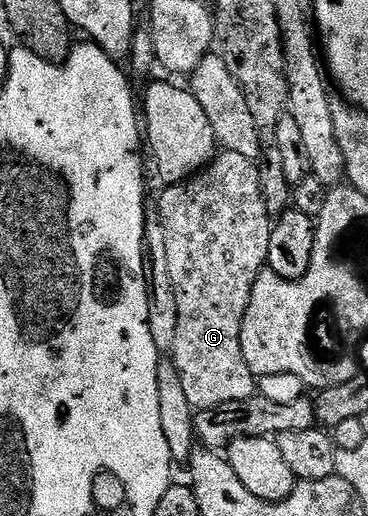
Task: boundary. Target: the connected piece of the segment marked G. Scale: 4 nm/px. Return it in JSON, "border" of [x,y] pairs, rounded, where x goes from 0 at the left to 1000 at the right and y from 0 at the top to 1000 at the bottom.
{"border":[[[609,293],[557,329],[443,368],[429,415],[440,444],[451,444],[451,508],[462,512],[462,545],[473,545],[473,576],[484,576],[484,655],[462,694],[484,715],[484,731],[495,731],[495,756],[533,797],[582,793],[625,777],[668,777],[698,764],[701,734],[668,707],[668,692],[658,692],[658,622],[690,545],[701,545],[728,506],[745,430],[712,382],[707,324],[658,304],[658,297]]]}

